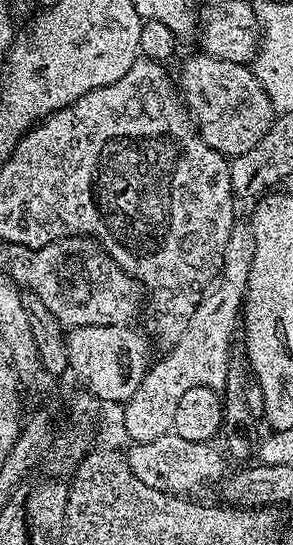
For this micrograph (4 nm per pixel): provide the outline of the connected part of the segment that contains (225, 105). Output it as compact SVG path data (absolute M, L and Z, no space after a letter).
M204 53L196 54L184 61L179 79L177 75L177 87L199 136L206 147L220 151L224 157L249 153L277 118L261 81L257 81L248 64L234 64L213 59Z

